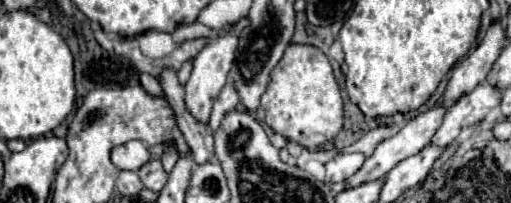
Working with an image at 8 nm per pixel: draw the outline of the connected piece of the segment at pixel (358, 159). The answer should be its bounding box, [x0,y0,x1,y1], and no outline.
[326,154,364,184]

